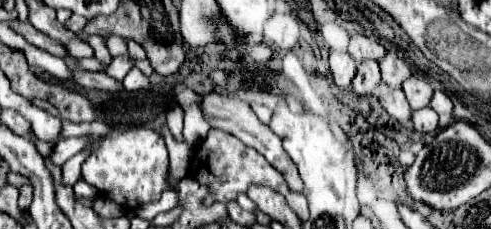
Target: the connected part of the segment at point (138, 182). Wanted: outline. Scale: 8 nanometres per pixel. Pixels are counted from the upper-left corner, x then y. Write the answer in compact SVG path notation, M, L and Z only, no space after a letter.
M118 128L109 132L107 138L97 138L97 142L81 166L81 176L109 200L135 210L143 204L157 202L165 190L173 190L169 184L169 156L159 132L147 128Z

